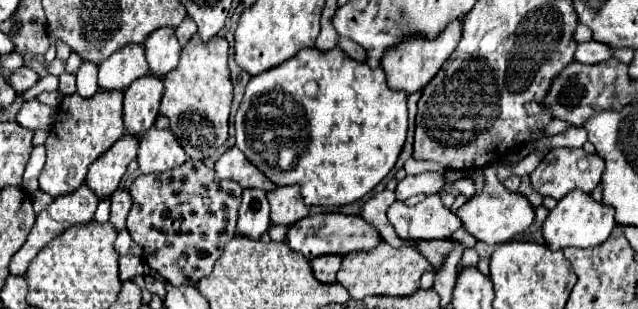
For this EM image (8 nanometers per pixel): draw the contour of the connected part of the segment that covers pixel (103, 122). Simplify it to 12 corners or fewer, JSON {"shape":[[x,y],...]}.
{"shape":[[124,90],[70,94],[46,138],[40,190],[76,190],[124,134]]}

